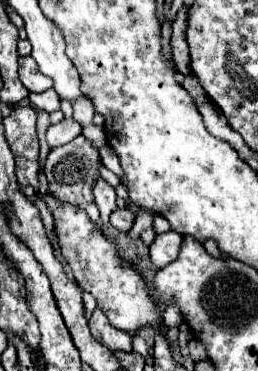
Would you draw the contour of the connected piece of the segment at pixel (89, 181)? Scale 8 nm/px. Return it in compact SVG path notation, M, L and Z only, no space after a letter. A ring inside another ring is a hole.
M77 135L71 143L51 149L51 153L47 155L43 171L49 181L49 193L53 193L57 199L63 199L71 205L85 209L85 213L93 223L101 223L99 209L93 201L93 185L99 179L99 167L101 167L99 149L91 141L87 141L83 135Z

